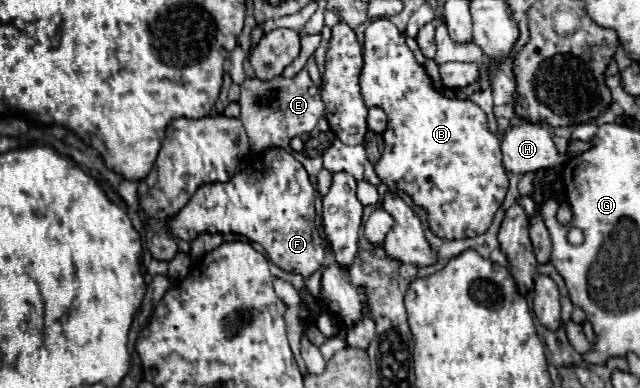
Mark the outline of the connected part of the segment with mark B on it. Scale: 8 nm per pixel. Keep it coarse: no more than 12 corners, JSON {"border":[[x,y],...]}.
{"border":[[386,18],[362,98],[388,116],[376,174],[440,238],[484,234],[508,190],[500,140],[442,96]]}

